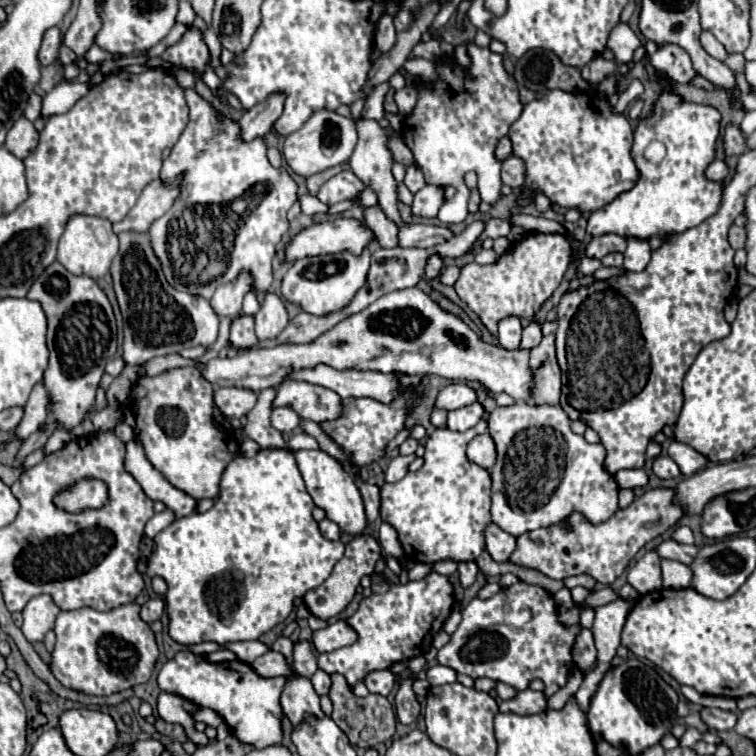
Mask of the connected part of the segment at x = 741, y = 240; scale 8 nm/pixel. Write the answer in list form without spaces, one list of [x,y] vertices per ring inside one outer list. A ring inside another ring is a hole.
[[[732,225],[730,227],[730,233],[728,233],[728,241],[730,241],[732,249],[744,249],[746,229],[744,227],[738,227],[738,225]]]

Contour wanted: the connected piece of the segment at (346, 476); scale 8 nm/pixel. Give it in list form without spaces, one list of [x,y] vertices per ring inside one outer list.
[[[296,451],[294,455],[310,497],[320,509],[326,511],[326,517],[334,521],[350,537],[362,533],[366,527],[366,515],[364,515],[364,503],[354,483],[354,477],[348,471],[344,471],[344,467],[324,451]]]

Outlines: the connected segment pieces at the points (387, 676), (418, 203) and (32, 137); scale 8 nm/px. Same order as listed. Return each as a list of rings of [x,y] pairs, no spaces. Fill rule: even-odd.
[[[384,669],[384,671],[374,671],[374,673],[366,673],[364,677],[364,685],[368,687],[370,693],[378,693],[378,695],[388,695],[392,685],[394,685],[394,673]]]
[[[426,185],[414,195],[412,213],[420,217],[434,217],[438,213],[438,207],[444,203],[444,189],[436,185]]]
[[[20,117],[8,131],[4,147],[18,159],[26,159],[38,147],[38,131],[26,117]]]

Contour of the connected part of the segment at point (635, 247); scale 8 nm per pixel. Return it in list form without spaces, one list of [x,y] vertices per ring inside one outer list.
[[[628,239],[628,249],[624,251],[624,267],[628,271],[642,271],[650,261],[650,245],[646,239]]]

